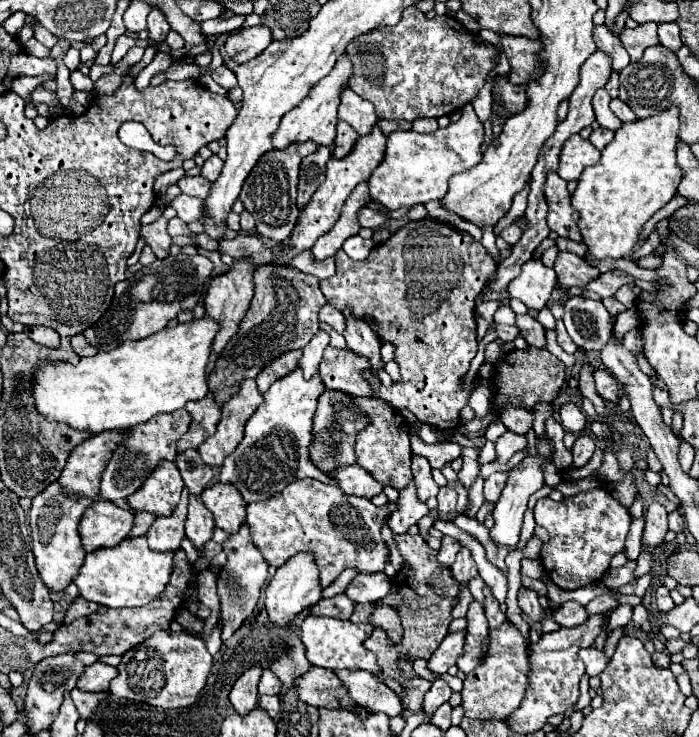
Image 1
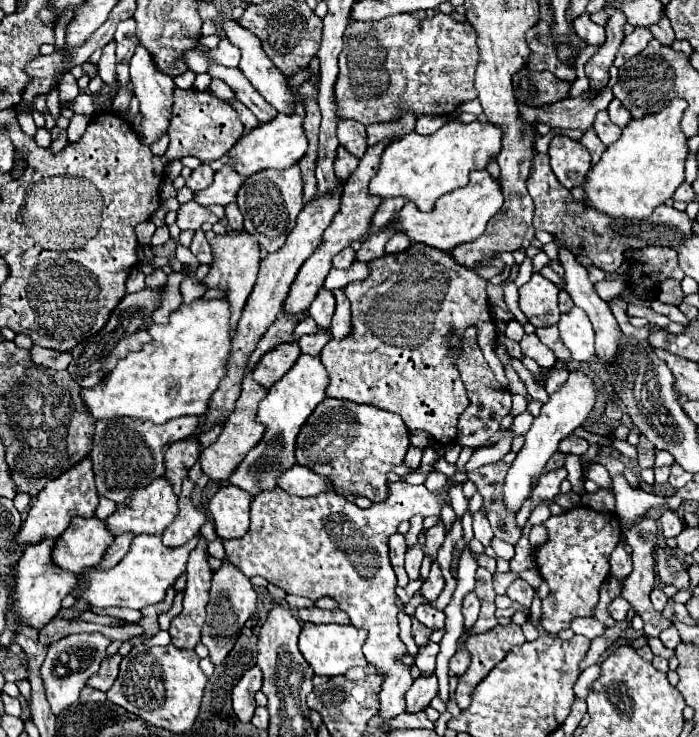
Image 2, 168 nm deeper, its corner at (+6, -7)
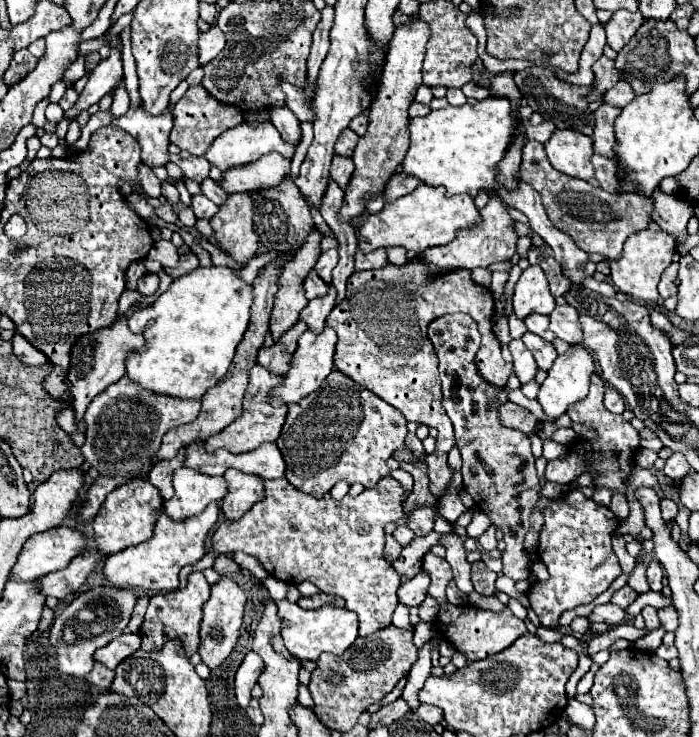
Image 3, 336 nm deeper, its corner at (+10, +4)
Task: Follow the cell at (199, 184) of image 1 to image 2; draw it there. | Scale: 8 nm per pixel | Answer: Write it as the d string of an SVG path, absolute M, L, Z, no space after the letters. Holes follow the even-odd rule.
M223 165L223 169L215 173L213 185L195 193L195 201L199 205L205 205L205 207L213 205L213 203L219 203L219 205L225 207L225 205L229 205L229 203L235 201L241 183L245 183L245 177L237 175L231 167Z

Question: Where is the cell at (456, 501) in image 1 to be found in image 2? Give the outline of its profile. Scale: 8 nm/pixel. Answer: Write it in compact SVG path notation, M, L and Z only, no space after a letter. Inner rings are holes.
M439 523L439 525L431 527L429 531L425 531L425 547L423 547L423 551L425 551L427 557L431 557L431 561L437 559L437 551L441 549L443 539L445 539L443 523Z

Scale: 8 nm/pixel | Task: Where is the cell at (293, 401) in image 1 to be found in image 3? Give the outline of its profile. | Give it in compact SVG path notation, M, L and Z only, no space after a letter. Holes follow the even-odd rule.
M325 328L321 334L313 334L313 332L307 330L299 338L297 350L295 350L293 360L289 364L289 370L283 374L283 382L269 392L269 402L283 400L285 404L291 404L291 402L299 402L305 396L309 396L311 392L315 392L321 386L321 382L333 370L333 348L335 348L335 342L337 342L337 334L331 328Z

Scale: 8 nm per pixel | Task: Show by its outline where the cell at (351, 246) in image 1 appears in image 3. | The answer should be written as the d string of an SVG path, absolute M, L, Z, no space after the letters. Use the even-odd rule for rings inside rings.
M327 250L327 252L323 252L323 254L319 256L319 260L317 260L315 270L317 270L317 274L319 274L327 284L329 284L329 280L331 280L331 270L337 266L337 260L339 260L337 250Z

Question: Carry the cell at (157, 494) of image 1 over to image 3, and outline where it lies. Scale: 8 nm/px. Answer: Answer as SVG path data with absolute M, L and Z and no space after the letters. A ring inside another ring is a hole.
M145 478L129 480L127 484L119 486L105 498L105 502L101 504L101 508L93 520L97 548L101 548L105 554L115 554L127 546L137 546L137 544L149 540L153 534L157 516L161 512L163 512L163 498L161 498L159 490Z

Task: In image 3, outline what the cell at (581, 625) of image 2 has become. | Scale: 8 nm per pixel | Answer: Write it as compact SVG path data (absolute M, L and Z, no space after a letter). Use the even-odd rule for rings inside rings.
M603 604L603 606L595 606L595 610L587 616L589 622L605 622L609 626L617 626L625 620L625 610L615 606L615 604Z

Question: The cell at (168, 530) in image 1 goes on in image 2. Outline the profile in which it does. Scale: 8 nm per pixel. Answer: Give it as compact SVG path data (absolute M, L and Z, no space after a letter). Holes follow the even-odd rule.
M185 477L183 491L179 495L179 515L163 531L163 543L167 547L179 547L179 545L187 543L193 535L199 533L199 529L207 521L203 511L199 507L195 507L195 503L193 503L193 497L191 497L193 491L195 491L195 483L189 477Z

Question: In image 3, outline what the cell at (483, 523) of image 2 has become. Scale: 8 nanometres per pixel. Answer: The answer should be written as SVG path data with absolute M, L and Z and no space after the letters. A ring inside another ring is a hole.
M489 526L489 528L479 536L479 544L481 544L485 550L493 550L493 548L497 548L497 540L495 540L495 526Z

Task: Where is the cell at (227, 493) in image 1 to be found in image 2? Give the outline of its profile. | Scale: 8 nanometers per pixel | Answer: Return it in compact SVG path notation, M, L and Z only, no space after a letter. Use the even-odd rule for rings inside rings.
M221 487L209 501L209 511L215 519L215 531L221 539L243 537L249 529L249 509L253 495L239 487Z

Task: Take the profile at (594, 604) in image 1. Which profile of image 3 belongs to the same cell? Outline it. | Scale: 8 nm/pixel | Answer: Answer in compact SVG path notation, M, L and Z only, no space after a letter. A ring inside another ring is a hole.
M623 586L623 588L619 588L615 594L613 594L613 598L611 598L611 602L615 604L615 606L621 606L621 608L627 608L633 600L637 598L637 592L633 590L633 588L629 588L629 586Z

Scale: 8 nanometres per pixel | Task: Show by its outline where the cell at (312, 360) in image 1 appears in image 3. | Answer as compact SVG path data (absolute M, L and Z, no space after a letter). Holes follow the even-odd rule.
M329 290L325 296L317 298L317 300L311 300L299 314L299 320L307 324L307 328L313 332L313 334L319 334L323 332L325 328L325 318L329 316L329 312L333 310L335 306L335 292Z

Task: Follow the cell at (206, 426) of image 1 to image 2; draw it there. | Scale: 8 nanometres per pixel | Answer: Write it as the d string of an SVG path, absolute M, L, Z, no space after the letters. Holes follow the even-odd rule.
M189 437L173 443L165 451L165 479L171 483L173 491L181 493L181 481L187 477L187 471L193 467L199 455L199 441Z

